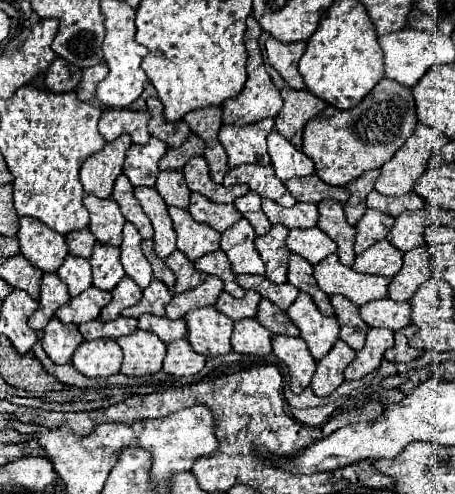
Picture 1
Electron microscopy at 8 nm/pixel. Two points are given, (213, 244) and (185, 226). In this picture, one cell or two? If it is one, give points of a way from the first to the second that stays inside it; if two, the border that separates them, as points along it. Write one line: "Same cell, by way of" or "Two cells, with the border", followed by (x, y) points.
Same cell, by way of (209, 247), (195, 236)

